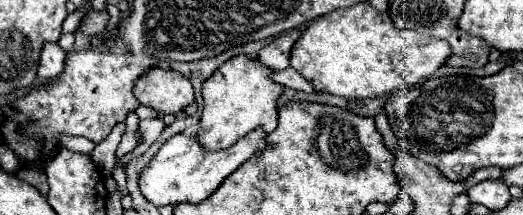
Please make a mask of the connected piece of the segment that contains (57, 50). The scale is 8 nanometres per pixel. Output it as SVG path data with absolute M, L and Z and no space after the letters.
M46 44L40 56L40 66L38 66L38 76L44 80L52 80L58 76L58 72L62 72L64 68L64 58L66 52L58 46L58 44Z

